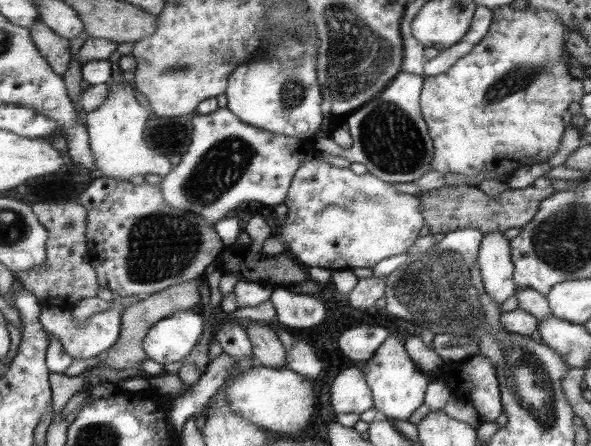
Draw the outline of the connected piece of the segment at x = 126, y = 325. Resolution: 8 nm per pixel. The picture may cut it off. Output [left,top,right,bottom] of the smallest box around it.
[94,280,201,370]

